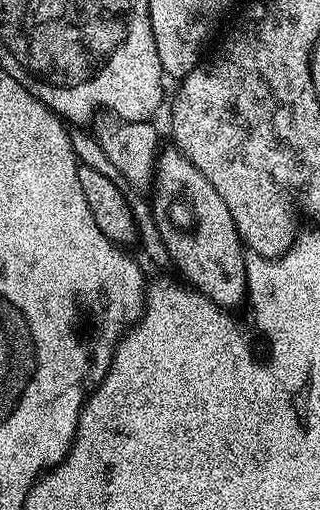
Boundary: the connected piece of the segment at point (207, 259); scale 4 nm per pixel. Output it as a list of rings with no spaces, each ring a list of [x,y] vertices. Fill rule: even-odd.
[[[168,146],[160,151],[155,162],[155,179],[149,192],[149,201],[161,239],[169,250],[171,263],[176,269],[179,267],[178,275],[187,276],[183,278],[190,287],[223,308],[235,310],[239,303],[242,305],[247,298],[247,256],[245,245],[239,239],[239,231],[233,222],[233,214],[229,214],[229,206],[225,206],[221,194],[213,190],[209,178],[197,171],[193,162],[189,162],[189,158],[185,158],[178,148]]]

